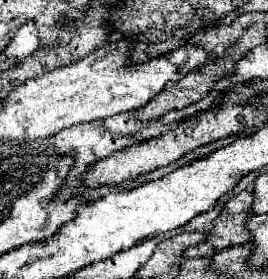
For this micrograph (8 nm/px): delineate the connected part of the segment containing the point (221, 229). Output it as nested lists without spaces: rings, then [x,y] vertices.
[[[244,190],[238,196],[230,198],[222,212],[212,222],[212,228],[208,230],[208,238],[196,246],[190,246],[182,252],[182,258],[204,258],[214,254],[216,250],[224,250],[230,246],[246,244],[250,240],[246,232],[246,218],[250,216],[250,204],[252,204],[252,192]]]

